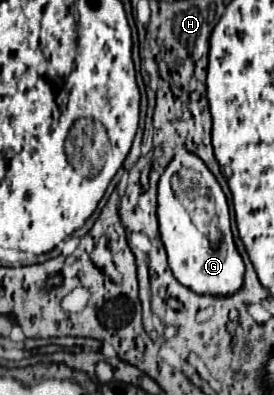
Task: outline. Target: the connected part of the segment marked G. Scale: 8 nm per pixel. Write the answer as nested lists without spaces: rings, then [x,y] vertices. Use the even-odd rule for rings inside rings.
[[[175,155],[171,159],[171,163],[167,165],[167,169],[163,171],[161,179],[159,179],[159,187],[157,187],[157,219],[159,219],[159,235],[161,241],[165,245],[167,251],[167,259],[169,259],[169,267],[173,271],[173,277],[183,283],[185,287],[191,287],[191,291],[195,293],[209,293],[209,295],[231,295],[235,291],[239,291],[239,287],[243,285],[243,259],[235,249],[233,243],[233,235],[231,235],[231,221],[229,221],[229,207],[227,207],[227,199],[217,183],[217,179],[213,177],[213,173],[207,169],[207,165],[199,159],[199,157],[191,157],[191,155]],[[181,167],[193,167],[195,171],[201,171],[201,175],[205,175],[205,185],[211,191],[211,201],[215,203],[215,215],[217,215],[217,229],[219,229],[219,237],[215,241],[211,241],[209,237],[205,237],[189,219],[189,213],[185,211],[185,207],[175,199],[173,191],[171,191],[171,177],[181,169]]]

